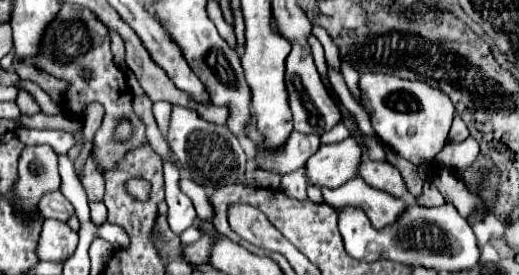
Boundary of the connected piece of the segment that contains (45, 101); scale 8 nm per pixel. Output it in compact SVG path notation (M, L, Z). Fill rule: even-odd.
M20 80L20 85L26 89L37 101L42 112L47 115L57 115L62 111L62 106L60 103L54 102L49 95L41 89L41 87L30 81L30 80Z

